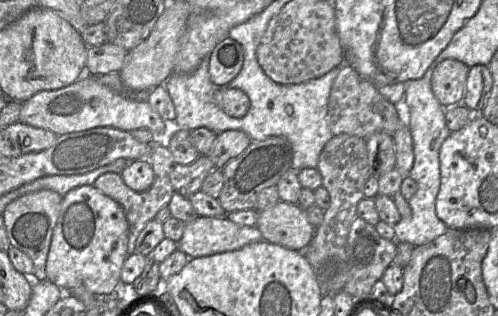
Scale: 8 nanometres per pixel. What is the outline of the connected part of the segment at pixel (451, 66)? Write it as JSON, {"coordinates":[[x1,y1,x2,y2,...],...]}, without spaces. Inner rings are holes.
{"coordinates":[[445,59,435,67,431,88,442,106,463,104,469,70,470,67,456,59]]}

